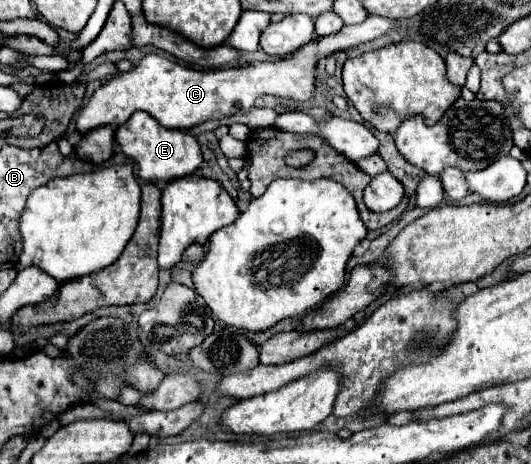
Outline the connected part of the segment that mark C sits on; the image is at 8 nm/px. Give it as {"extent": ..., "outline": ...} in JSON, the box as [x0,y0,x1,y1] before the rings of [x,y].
{"extent":[77,16,395,132],"outline":[[[369,16],[361,24],[345,26],[331,36],[319,36],[311,44],[305,44],[303,48],[295,50],[293,56],[285,56],[275,62],[251,62],[225,70],[191,70],[159,54],[149,54],[133,70],[125,74],[115,74],[111,80],[107,80],[101,88],[95,90],[95,94],[77,118],[77,128],[79,132],[89,132],[91,128],[107,124],[121,126],[133,112],[143,110],[167,128],[189,130],[201,122],[231,116],[237,110],[251,110],[255,100],[265,94],[295,102],[307,102],[315,96],[315,68],[323,58],[383,36],[393,28],[393,24],[395,22],[389,18]]]}

